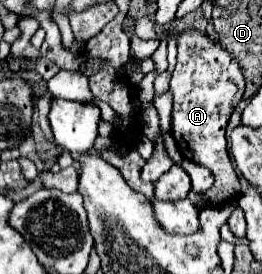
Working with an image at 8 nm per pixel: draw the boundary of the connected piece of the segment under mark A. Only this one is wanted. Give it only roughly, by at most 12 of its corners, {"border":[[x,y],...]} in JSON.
{"border":[[207,34],[175,36],[179,152],[215,174],[201,211],[241,194],[225,128],[243,98],[239,62]]}

